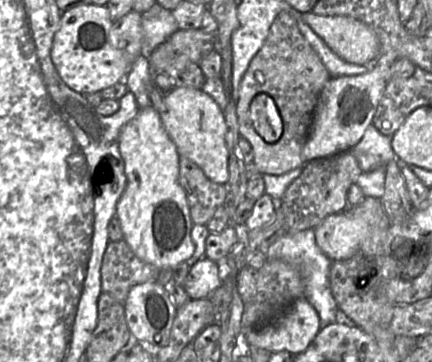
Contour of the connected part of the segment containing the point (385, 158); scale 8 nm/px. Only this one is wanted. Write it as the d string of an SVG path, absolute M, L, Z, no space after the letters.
M370 125L361 140L349 151L357 159L362 171L371 171L398 160L391 142L392 136L384 135Z

